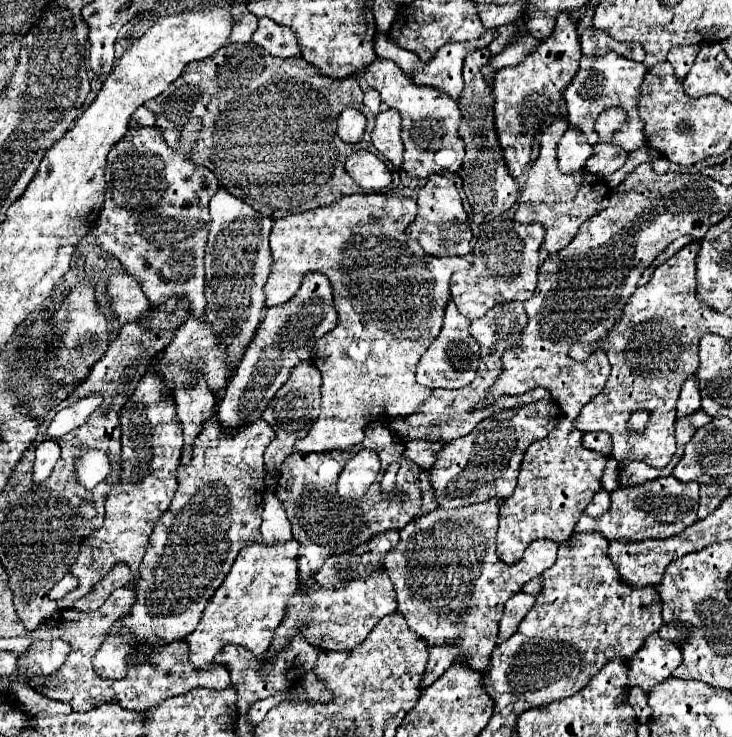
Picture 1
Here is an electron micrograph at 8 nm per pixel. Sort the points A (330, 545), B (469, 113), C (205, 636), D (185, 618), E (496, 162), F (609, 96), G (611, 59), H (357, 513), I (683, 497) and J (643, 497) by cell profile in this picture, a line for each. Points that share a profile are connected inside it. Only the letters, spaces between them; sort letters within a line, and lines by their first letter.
A H
B E
C
D
F G
I J

